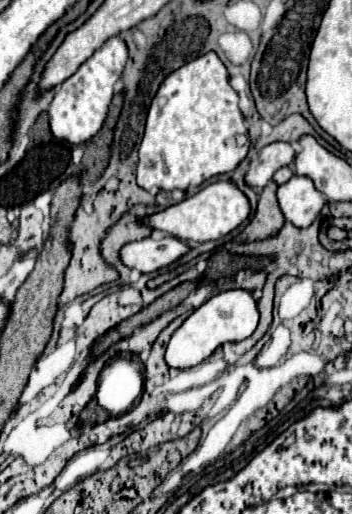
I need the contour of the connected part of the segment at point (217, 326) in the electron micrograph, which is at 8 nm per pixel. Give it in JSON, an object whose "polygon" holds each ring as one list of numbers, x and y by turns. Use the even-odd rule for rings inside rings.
{"polygon":[[225,290,209,298,203,306,199,306,171,336,165,352,165,362,171,368,191,368,201,364,205,358,209,358,221,344,225,342,239,342,249,338,259,322,259,310,257,300,249,290]]}

